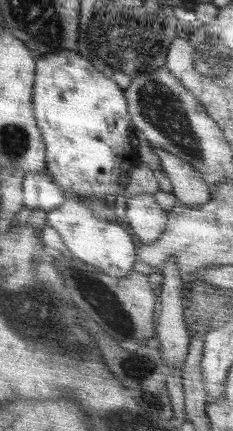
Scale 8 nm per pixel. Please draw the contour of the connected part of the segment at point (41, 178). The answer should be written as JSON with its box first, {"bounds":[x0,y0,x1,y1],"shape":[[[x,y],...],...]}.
{"bounds":[22,172,66,210],"shape":[[[44,172],[27,173],[23,179],[22,192],[24,206],[31,210],[53,210],[66,200],[63,189]]]}

